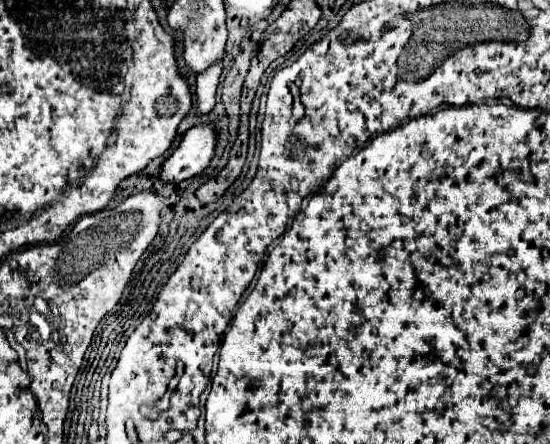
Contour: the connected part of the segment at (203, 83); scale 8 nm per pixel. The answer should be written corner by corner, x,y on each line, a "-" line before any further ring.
216,60
196,76
196,108
200,114
208,114
214,108
220,74
222,74
222,60

